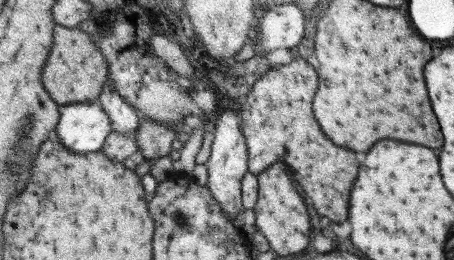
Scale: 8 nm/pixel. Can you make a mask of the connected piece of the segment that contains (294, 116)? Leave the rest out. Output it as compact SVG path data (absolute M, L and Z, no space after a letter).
M295 59L285 65L279 64L274 67L264 68L261 78L250 88L244 90L241 99L241 115L243 119L242 129L248 141L249 169L252 174L258 176L270 165L283 161L289 165L294 173L294 180L298 187L311 199L315 211L319 215L329 217L333 223L341 223L347 219L347 199L351 183L357 175L357 157L349 149L341 149L333 145L317 127L313 113L311 113L311 99L317 89L317 75L315 69L305 59Z

